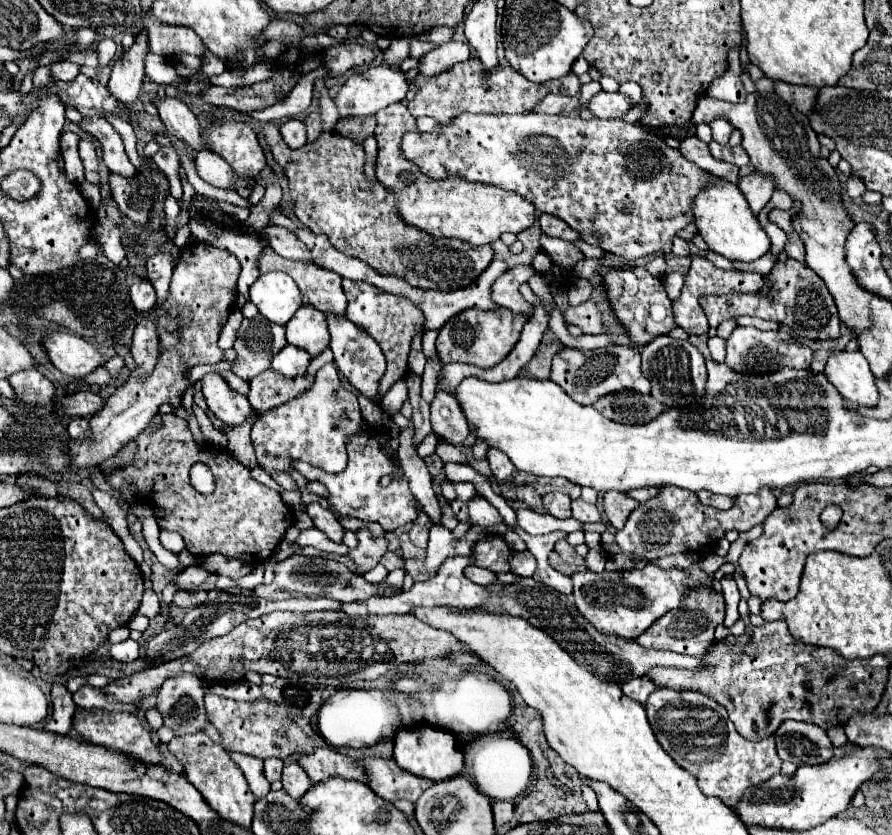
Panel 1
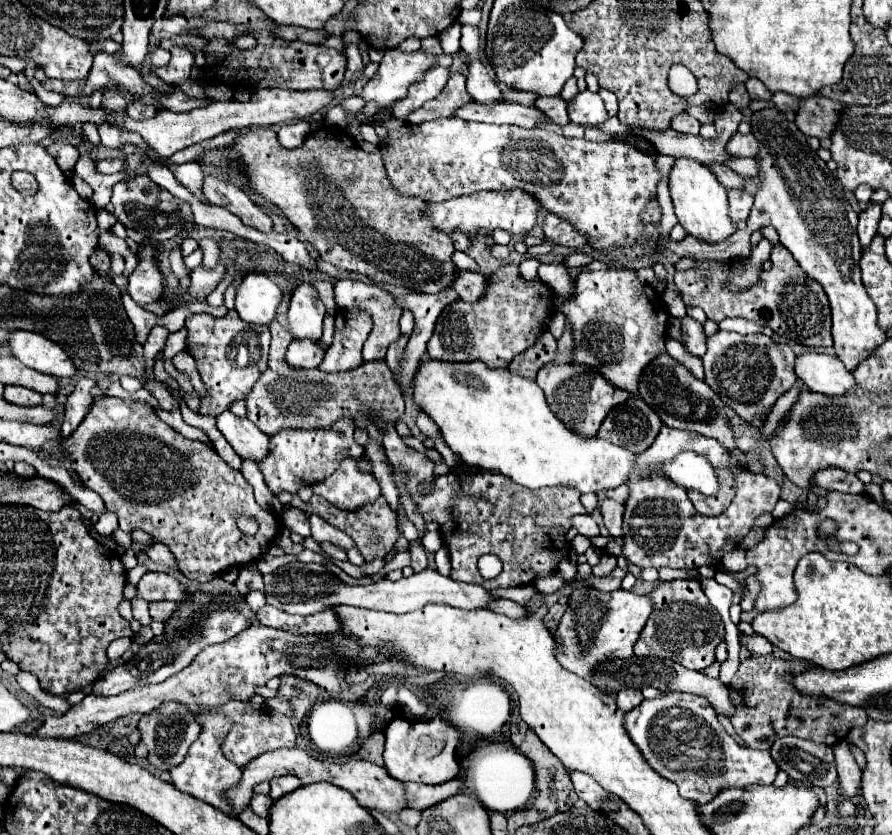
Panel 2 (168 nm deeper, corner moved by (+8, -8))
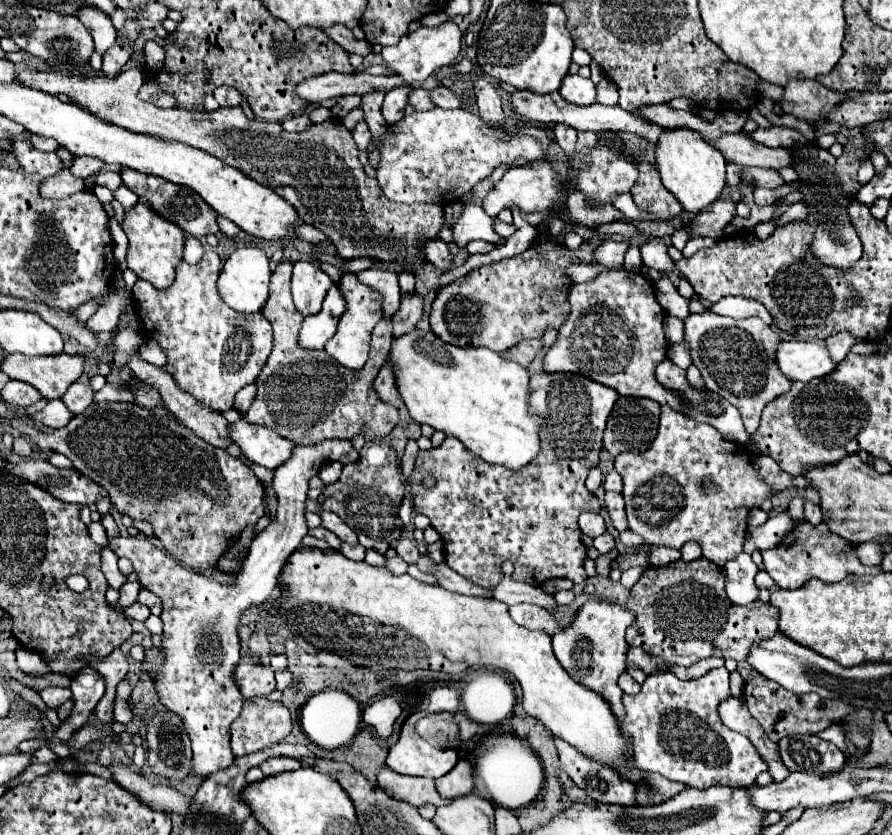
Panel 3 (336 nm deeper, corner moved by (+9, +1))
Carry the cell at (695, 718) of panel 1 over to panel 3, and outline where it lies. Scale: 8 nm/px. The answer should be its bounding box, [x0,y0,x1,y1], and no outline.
[624,669,766,789]

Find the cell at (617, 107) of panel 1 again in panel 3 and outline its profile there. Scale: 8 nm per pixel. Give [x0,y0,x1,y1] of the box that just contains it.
[560,73,596,105]

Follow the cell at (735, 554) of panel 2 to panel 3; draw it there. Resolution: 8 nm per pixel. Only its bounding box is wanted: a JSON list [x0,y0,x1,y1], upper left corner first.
[724,553,758,605]

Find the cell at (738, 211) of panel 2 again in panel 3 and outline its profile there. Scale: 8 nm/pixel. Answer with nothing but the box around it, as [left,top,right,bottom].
[684,201,736,239]

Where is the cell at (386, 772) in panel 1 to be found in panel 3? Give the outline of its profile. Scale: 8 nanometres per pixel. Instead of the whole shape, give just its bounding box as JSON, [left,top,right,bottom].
[436,759,474,797]

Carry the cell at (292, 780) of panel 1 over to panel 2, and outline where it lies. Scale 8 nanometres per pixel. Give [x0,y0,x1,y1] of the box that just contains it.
[269,776,301,800]

